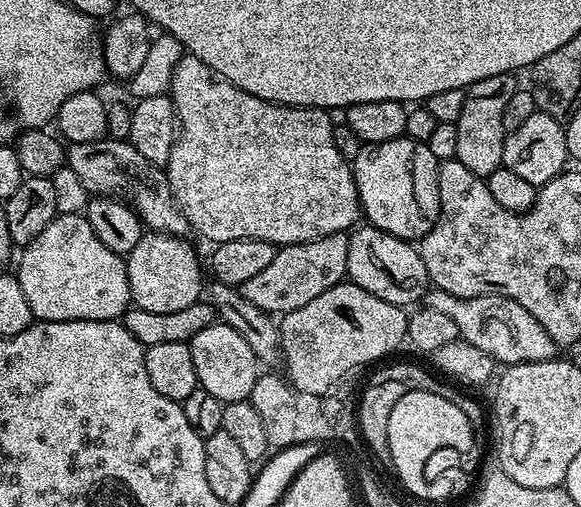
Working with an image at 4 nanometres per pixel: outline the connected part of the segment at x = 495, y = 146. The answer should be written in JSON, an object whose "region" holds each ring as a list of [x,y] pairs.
{"region":[[[512,74],[490,76],[486,80],[478,80],[468,90],[466,104],[462,104],[462,116],[458,116],[458,152],[455,161],[466,164],[470,172],[487,176],[504,165],[504,139],[506,131],[502,118],[506,116],[506,104],[510,104],[510,96],[518,89]]]}

